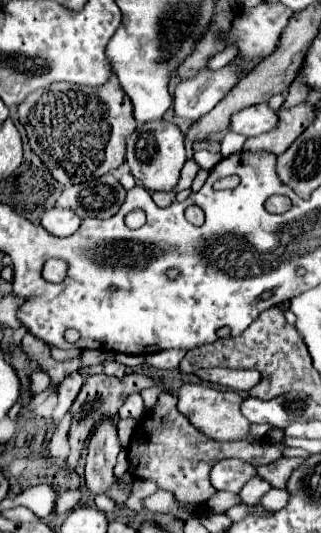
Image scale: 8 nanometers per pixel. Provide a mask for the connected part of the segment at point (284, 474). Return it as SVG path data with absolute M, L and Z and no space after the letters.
M279 458L279 462L271 462L267 466L259 466L257 472L263 480L267 480L273 488L285 488L293 470L297 470L301 458Z

